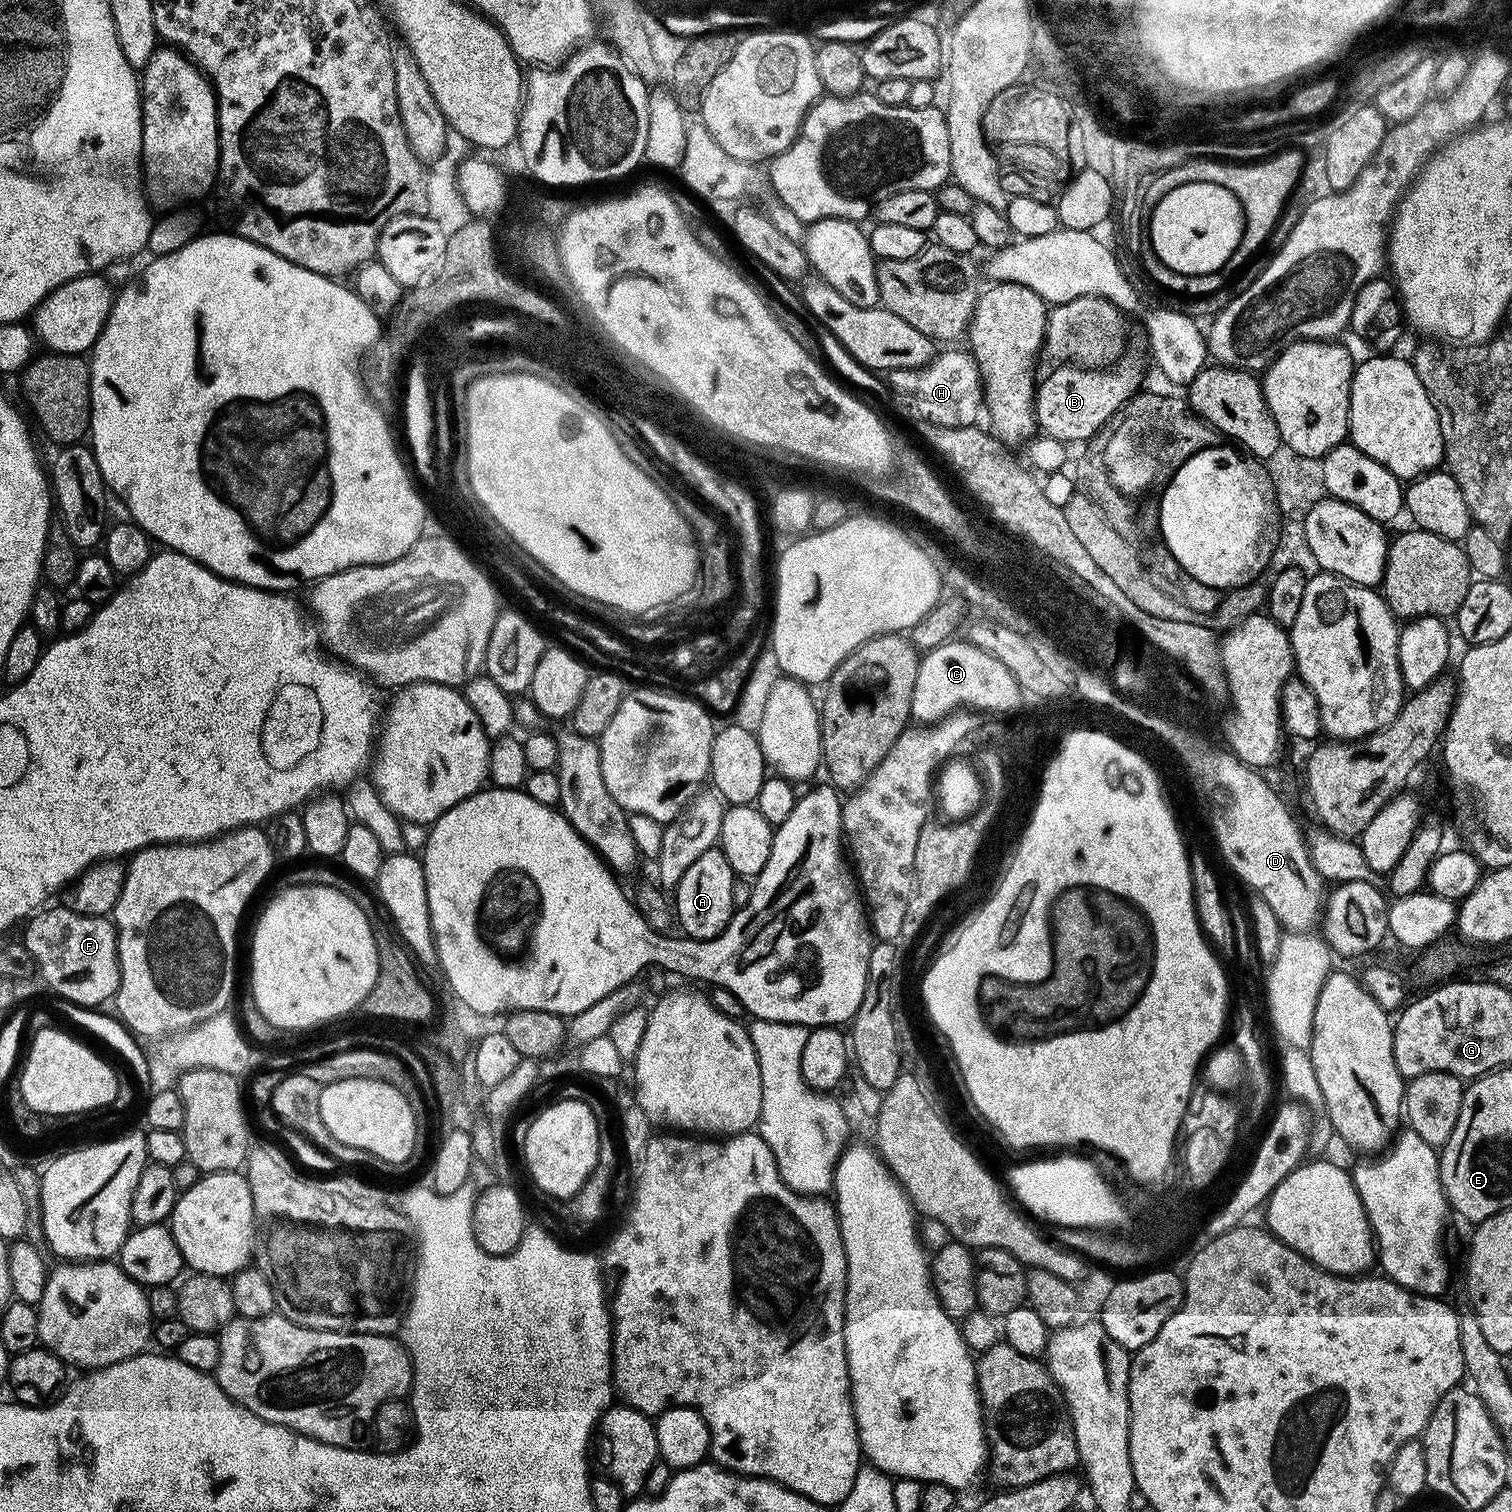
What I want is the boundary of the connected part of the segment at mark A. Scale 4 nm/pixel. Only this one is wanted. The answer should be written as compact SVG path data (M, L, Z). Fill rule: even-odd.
M719 846L706 850L691 863L674 891L675 919L679 927L684 927L683 935L687 939L712 940L722 934L724 927L732 920L735 881L730 862L726 862L726 854Z

